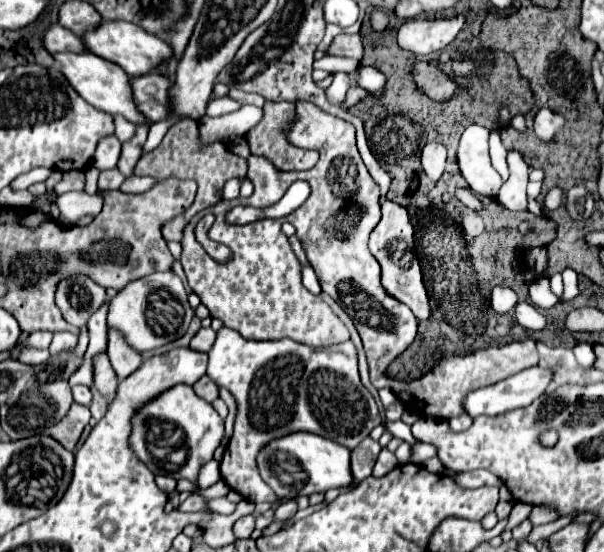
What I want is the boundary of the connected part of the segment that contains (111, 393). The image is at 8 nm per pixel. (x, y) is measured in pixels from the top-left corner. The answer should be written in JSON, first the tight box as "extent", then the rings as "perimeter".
{"extent":[93,354,117,402],"perimeter":[[[99,354],[95,358],[95,374],[93,374],[93,384],[99,388],[99,392],[107,398],[107,402],[111,402],[115,398],[115,390],[117,390],[117,376],[111,368],[111,362],[107,358],[107,354]]]}

